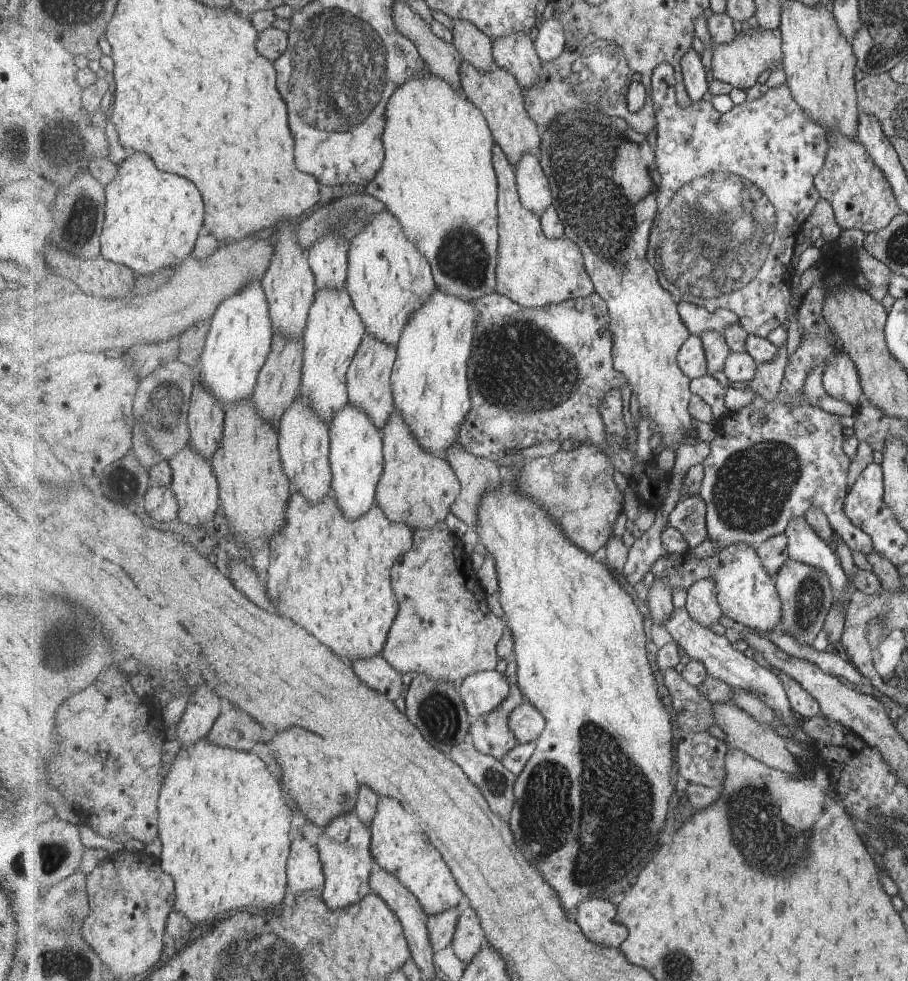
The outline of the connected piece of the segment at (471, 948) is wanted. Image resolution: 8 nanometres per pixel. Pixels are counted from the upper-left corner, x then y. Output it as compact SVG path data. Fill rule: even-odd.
M465 908L465 912L460 916L452 943L455 955L467 965L471 964L485 942L487 942L485 932L479 924L477 912L473 908Z

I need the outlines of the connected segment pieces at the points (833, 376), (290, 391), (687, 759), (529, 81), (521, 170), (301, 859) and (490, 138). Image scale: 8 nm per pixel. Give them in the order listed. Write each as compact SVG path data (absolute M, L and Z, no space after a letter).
M840 350L824 368L824 387L830 395L859 407L864 393L862 378L853 357Z
M277 333L272 342L272 353L265 363L258 385L253 394L253 400L262 417L265 417L279 430L284 412L292 406L297 396L301 394L302 370L304 369L304 337L292 337L285 333Z
M708 731L683 735L676 748L679 773L691 783L721 789L726 781L729 744Z
M511 33L494 42L496 65L511 71L520 82L524 94L537 84L542 60L529 33Z
M525 153L515 166L520 199L539 216L553 204L553 191L540 159L539 154Z
M297 834L293 840L293 858L288 858L288 884L296 897L307 891L319 896L326 886L319 848L305 838L303 834Z
M427 66L425 70L413 75L401 85L390 98L386 110L386 129L384 145L386 157L384 165L377 176L368 184L366 191L381 202L393 214L398 216L404 226L406 235L418 246L418 249L429 259L437 286L446 293L451 293L469 301L487 297L496 290L496 268L499 265L501 238L499 234L500 214L498 211L498 178L493 162L493 147L496 140L484 112L467 98L463 91L458 91L450 82L432 73Z

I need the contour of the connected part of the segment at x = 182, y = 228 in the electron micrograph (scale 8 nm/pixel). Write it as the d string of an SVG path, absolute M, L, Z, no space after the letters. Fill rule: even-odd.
M129 151L117 165L115 180L106 187L107 220L103 228L103 256L107 260L128 266L137 274L155 275L165 267L175 267L195 254L195 245L205 222L205 202L197 184L187 178L161 172L156 162L145 152Z

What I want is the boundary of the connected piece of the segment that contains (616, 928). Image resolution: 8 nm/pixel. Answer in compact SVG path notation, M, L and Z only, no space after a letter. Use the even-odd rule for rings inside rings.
M609 899L583 901L576 912L575 921L586 935L596 943L608 947L621 947L630 935L626 924L617 922L618 905Z

